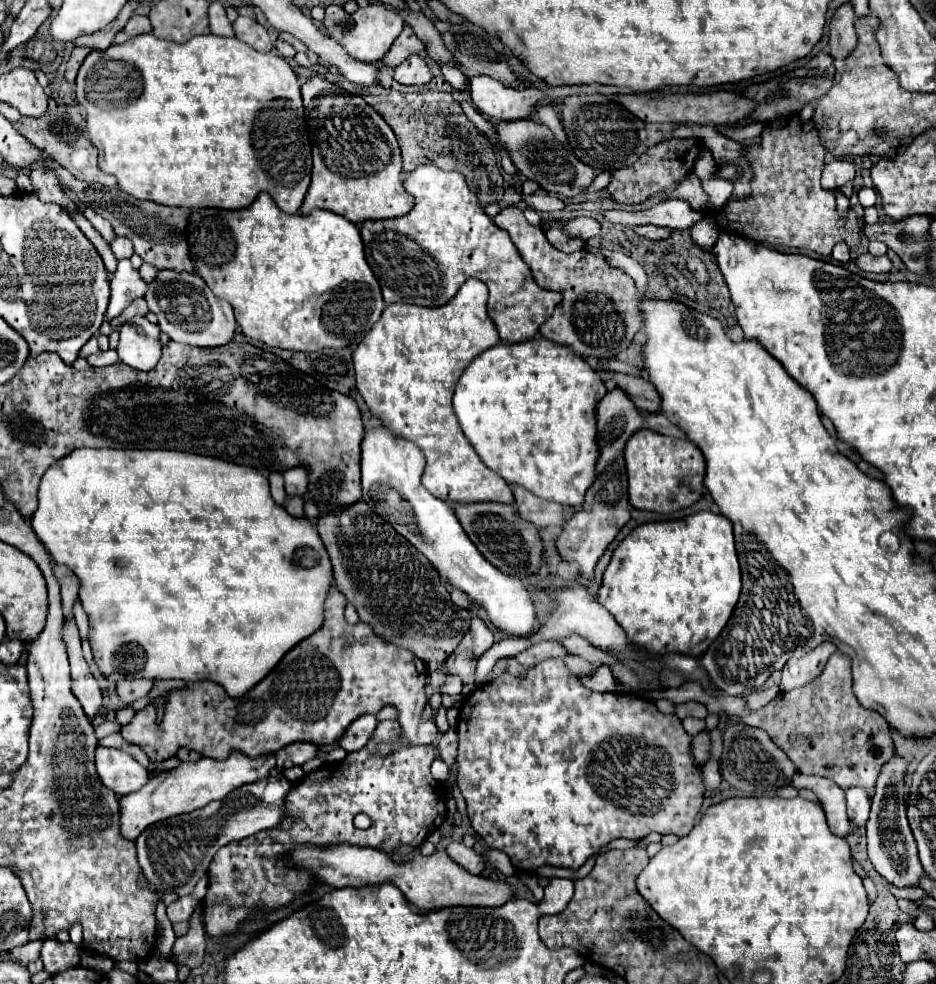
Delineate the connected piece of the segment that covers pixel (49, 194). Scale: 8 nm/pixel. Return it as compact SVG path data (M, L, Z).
M33 167L29 177L31 177L31 183L33 183L33 191L41 201L59 203L71 217L75 215L77 205L71 201L69 193L65 189L61 189L61 185L57 185L57 179L53 177L53 173L43 171L41 167Z

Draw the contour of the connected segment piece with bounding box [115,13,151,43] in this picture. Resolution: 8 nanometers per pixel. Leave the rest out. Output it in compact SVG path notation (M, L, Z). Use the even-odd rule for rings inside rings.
M135 13L127 21L127 25L115 35L115 43L125 43L127 39L131 39L135 35L141 35L141 33L151 33L151 23L149 23L149 17Z

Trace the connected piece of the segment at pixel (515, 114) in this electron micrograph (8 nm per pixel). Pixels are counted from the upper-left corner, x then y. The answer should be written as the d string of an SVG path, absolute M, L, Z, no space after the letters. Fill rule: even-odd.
M487 75L473 77L469 83L473 105L479 109L481 115L485 115L491 121L523 119L535 109L535 105L545 95L535 87L523 91L505 87L501 81Z

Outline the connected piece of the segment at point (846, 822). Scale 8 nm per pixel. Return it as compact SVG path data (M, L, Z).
M797 773L793 777L793 787L797 789L811 789L817 799L823 805L823 811L827 815L827 823L829 829L839 835L839 837L847 837L853 831L851 819L847 817L847 805L845 805L845 791L839 789L839 785L835 785L831 779L827 777L815 777L815 775L803 775Z

